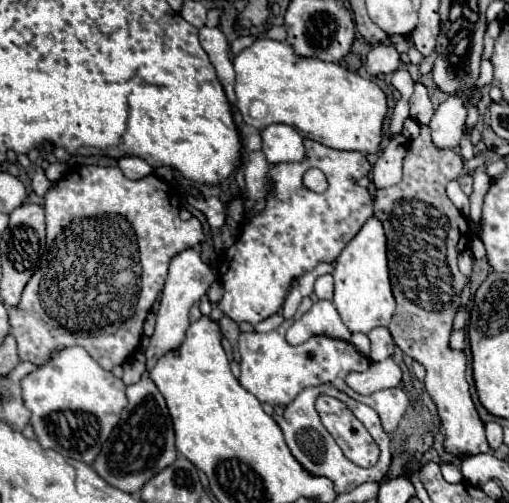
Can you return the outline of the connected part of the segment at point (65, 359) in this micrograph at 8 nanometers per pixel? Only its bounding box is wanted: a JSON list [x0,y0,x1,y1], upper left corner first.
[21,346,127,448]

